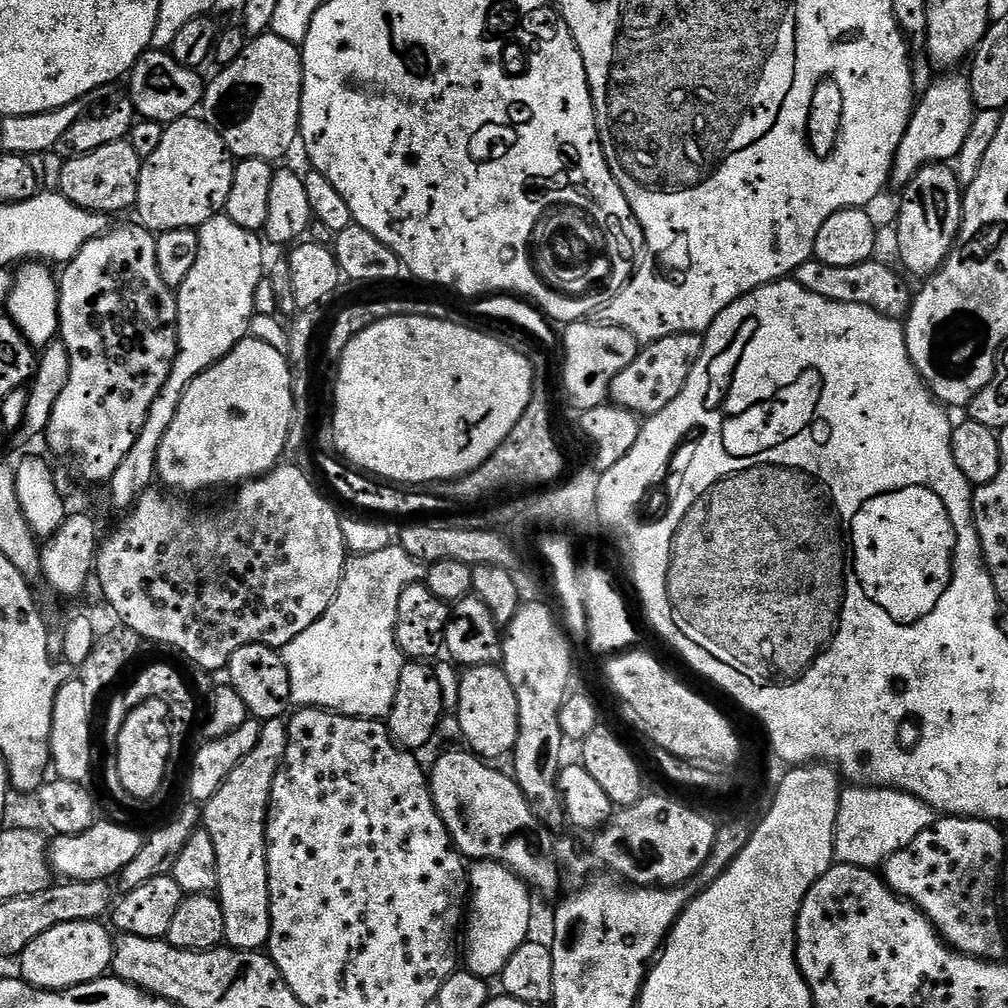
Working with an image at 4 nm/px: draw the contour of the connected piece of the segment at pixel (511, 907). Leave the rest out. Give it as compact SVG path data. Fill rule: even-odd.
M481 860L471 865L468 873L470 885L470 911L466 916L466 928L468 924L468 949L463 949L462 960L466 963L467 971L473 972L475 976L485 978L499 977L503 972L506 962L528 939L530 912L534 901L533 893L524 881L518 879L511 870L505 868L503 864L495 864L492 860Z

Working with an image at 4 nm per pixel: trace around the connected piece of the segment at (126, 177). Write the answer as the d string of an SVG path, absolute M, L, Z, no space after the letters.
M127 139L110 142L106 146L98 146L98 150L90 150L90 154L65 160L58 190L70 198L70 202L87 212L113 214L124 212L127 208L129 211L136 207L141 163L142 157Z

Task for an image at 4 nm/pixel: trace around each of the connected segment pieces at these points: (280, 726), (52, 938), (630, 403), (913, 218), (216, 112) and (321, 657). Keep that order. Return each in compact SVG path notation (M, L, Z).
M283 719L263 721L260 725L258 743L254 745L254 750L250 750L250 754L246 754L246 758L242 758L242 762L238 762L238 766L234 766L234 770L230 770L226 782L222 782L222 786L218 786L214 798L210 798L202 808L202 826L208 831L210 838L214 838L214 854L218 854L218 882L216 883L216 892L218 893L222 918L224 919L224 939L227 947L238 948L241 952L255 952L263 949L270 938L270 886L268 885L268 863L266 862L266 838L264 837L264 827L268 825L270 786L274 782L274 774L278 770L278 766L286 752L287 741L288 726Z
M100 920L66 922L62 926L54 926L54 930L46 930L46 934L38 934L38 938L34 938L34 942L30 942L18 957L19 979L44 992L61 992L99 980L111 969L114 947L113 933L102 925Z
M699 332L670 334L666 338L658 338L658 342L643 345L634 362L630 362L630 366L626 366L626 370L622 370L618 378L614 378L610 393L611 403L637 414L666 410L666 406L670 406L670 402L674 402L674 398L682 394L682 386L686 386L686 378L703 349L704 338Z
M947 163L927 164L917 176L903 189L900 200L900 217L896 220L896 248L900 251L900 260L919 278L927 278L936 273L952 253L952 243L960 232L960 222L964 214L962 189L955 171Z
M271 34L257 36L249 39L244 45L242 54L234 62L223 65L219 69L220 73L217 74L213 80L204 89L204 98L202 101L202 116L207 120L213 128L219 132L221 138L226 142L226 146L231 150L233 157L240 160L266 160L269 162L280 162L284 155L291 150L292 147L297 147L298 137L300 134L300 103L302 102L302 86L304 85L304 58L301 49L295 44L286 42L282 38Z
M393 546L384 550L374 550L372 554L362 554L361 556L352 554L344 563L344 577L338 586L338 594L334 602L330 602L330 610L322 614L318 622L310 626L310 630L302 630L298 638L291 640L282 649L282 655L286 662L286 670L290 670L290 694L293 705L305 708L327 708L329 712L340 712L343 716L361 716L364 720L380 720L387 717L388 712L394 706L394 694L398 694L398 678L402 674L406 657L401 652L396 641L396 619L398 618L398 598L402 598L402 590L411 584L419 584L428 579L428 565L416 560L406 550L399 546Z

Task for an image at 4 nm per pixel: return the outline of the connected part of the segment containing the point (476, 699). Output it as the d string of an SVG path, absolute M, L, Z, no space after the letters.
M495 664L469 667L464 674L454 709L454 715L460 720L461 737L468 739L467 747L477 756L496 762L499 756L507 757L516 747L518 698L514 698L514 686L510 686L510 678L506 678L503 667Z

